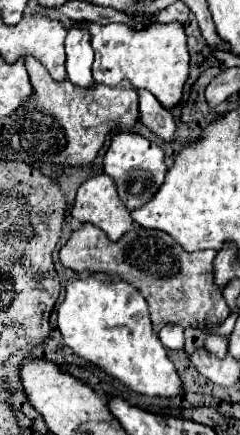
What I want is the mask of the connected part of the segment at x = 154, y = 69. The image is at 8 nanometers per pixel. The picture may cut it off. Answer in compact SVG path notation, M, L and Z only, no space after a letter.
M89 23L87 31L91 35L91 47L95 51L93 79L99 85L117 85L123 79L131 81L135 89L151 91L165 109L179 105L183 97L183 87L189 77L189 51L187 37L181 23L151 25L145 33L133 33L129 25L111 23L97 25Z

